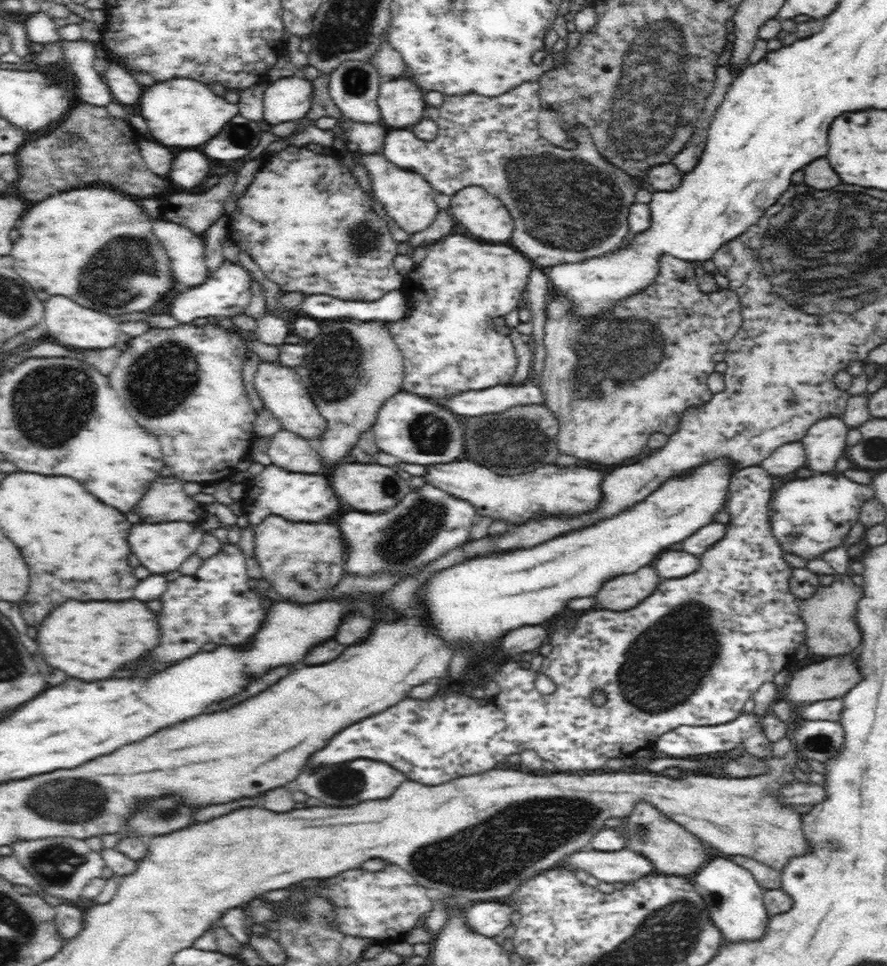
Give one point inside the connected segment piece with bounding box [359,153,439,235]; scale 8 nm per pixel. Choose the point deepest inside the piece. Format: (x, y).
(408, 200)

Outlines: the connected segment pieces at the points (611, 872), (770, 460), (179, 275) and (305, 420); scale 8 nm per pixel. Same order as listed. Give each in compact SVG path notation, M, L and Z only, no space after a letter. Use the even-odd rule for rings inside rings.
M590 848L590 852L578 852L568 855L568 871L584 871L599 882L631 883L646 875L652 875L653 865L640 853L630 848L616 852L600 852Z
M796 441L779 446L760 465L768 470L772 478L776 476L783 478L791 472L796 472L800 467L804 467L804 462L806 462L806 449L802 441Z
M153 221L153 233L164 246L169 257L169 268L174 282L185 288L200 286L208 280L205 243L190 228L175 222Z
M262 361L255 372L256 392L263 400L264 406L280 420L282 429L299 434L305 439L320 438L326 426L321 414L317 412L310 393L304 384L297 368L290 368L279 361Z

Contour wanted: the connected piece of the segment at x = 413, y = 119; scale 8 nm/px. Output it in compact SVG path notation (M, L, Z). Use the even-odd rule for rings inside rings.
M408 76L383 80L377 98L382 125L387 129L408 129L426 117L425 92Z

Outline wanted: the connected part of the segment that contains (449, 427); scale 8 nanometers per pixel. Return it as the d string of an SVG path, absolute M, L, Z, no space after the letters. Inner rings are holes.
M398 392L380 406L372 432L383 458L394 456L396 462L408 464L444 464L463 456L464 429L460 422L442 406L430 404L416 394Z

